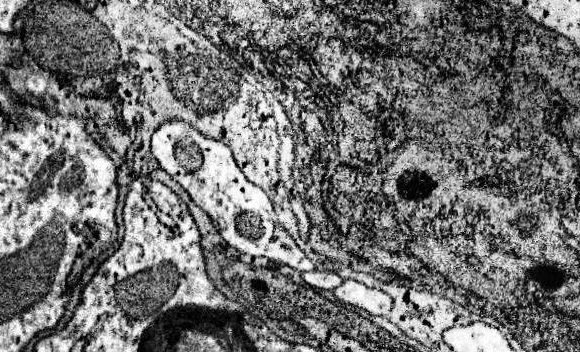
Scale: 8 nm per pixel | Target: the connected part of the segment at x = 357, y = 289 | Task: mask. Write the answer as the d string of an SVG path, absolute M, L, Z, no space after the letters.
M352 279L342 281L342 285L332 289L332 293L336 295L338 301L360 307L360 309L368 311L370 315L388 315L392 309L390 295L386 295L380 289L370 289L370 287L358 283L358 281L352 281Z

